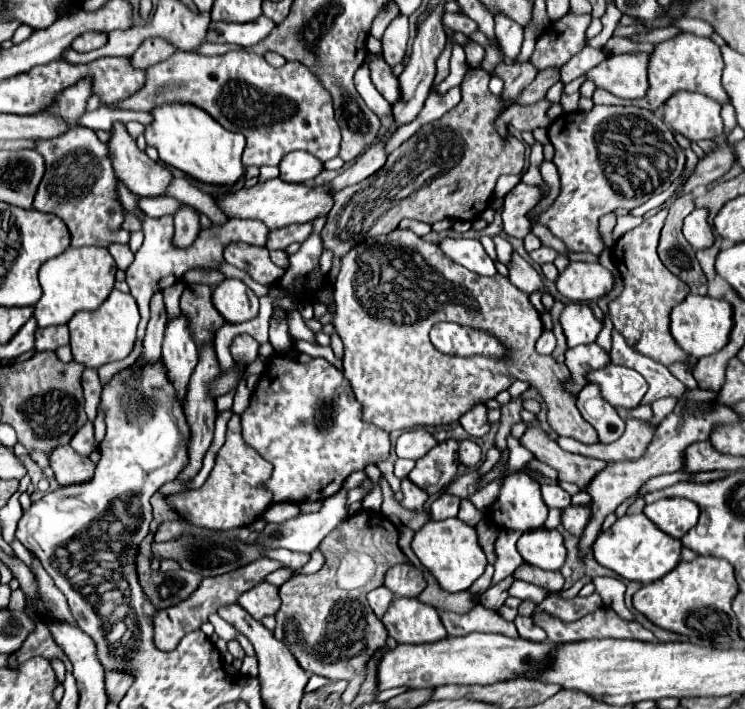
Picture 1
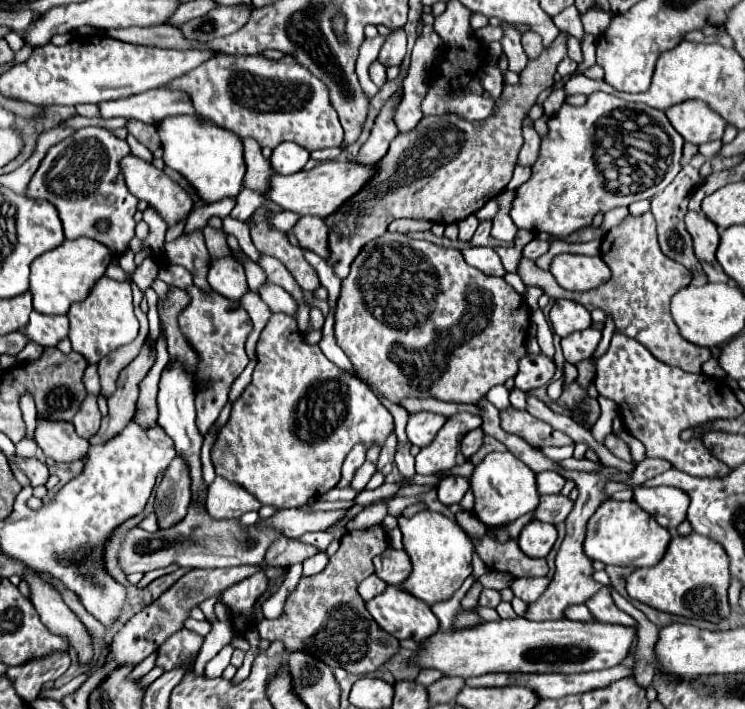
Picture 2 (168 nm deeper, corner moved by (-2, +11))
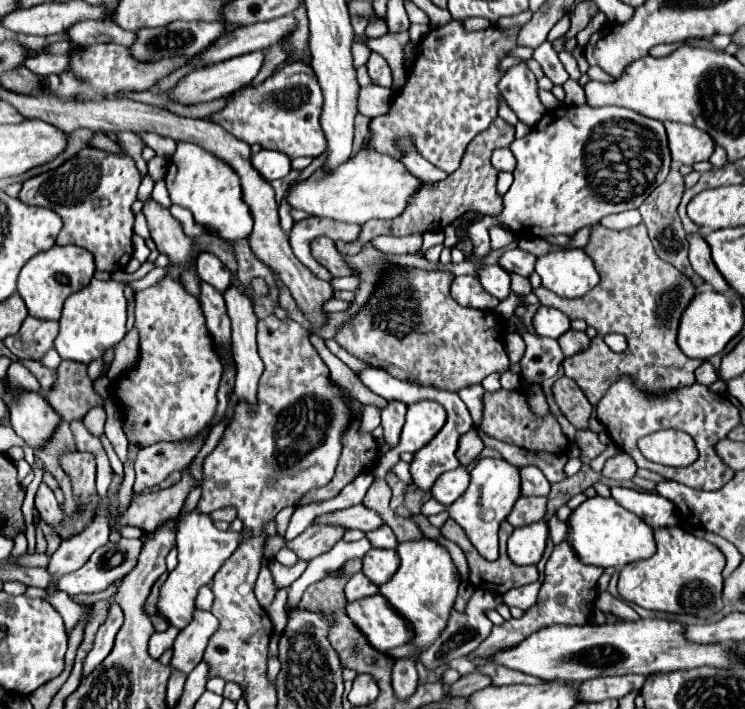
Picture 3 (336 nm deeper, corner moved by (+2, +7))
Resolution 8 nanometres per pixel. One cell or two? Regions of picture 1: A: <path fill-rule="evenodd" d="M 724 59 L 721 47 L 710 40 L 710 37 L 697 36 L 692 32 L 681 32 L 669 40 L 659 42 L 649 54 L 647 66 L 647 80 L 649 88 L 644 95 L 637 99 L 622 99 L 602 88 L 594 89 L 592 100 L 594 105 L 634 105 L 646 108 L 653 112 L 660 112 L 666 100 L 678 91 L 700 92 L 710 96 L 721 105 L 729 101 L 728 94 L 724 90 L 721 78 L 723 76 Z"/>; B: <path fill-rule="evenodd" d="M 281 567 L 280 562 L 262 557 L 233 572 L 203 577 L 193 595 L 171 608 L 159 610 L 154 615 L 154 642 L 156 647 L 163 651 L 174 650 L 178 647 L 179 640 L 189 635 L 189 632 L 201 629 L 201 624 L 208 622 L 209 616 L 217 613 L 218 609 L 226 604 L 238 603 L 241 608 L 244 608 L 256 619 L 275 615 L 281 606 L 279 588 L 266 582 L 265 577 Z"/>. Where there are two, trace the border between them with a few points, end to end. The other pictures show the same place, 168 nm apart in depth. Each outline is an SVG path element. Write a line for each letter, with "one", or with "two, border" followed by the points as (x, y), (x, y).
A: one
B: two, border (264, 581), (250, 587), (236, 600), (237, 602)

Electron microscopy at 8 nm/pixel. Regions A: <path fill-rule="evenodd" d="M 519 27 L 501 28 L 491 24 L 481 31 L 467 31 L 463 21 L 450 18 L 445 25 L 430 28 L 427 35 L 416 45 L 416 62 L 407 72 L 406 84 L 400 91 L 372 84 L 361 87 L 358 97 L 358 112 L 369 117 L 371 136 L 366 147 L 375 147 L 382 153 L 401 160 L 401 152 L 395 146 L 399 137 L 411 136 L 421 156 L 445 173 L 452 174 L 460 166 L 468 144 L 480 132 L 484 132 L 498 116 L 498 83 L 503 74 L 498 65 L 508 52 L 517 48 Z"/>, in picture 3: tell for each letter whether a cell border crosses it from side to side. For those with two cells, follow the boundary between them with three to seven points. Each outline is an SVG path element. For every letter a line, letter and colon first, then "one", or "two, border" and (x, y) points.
A: two, border (395, 92), (387, 111), (370, 120)

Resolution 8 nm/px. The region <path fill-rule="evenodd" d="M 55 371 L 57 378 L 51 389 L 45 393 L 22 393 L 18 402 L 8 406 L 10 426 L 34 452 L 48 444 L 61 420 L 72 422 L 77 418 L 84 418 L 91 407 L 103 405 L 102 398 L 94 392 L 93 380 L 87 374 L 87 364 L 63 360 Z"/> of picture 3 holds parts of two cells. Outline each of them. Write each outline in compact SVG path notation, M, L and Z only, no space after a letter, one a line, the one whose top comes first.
M63 360L56 368L56 382L43 393L45 402L61 417L72 422L84 418L91 407L103 405L93 389L93 380L87 374L87 364Z
M41 392L22 393L18 402L8 406L8 414L10 426L14 429L16 435L19 435L21 440L34 452L43 449L48 444L48 441L52 439L52 435L54 435L61 423L61 417L57 416L57 413L48 406Z

